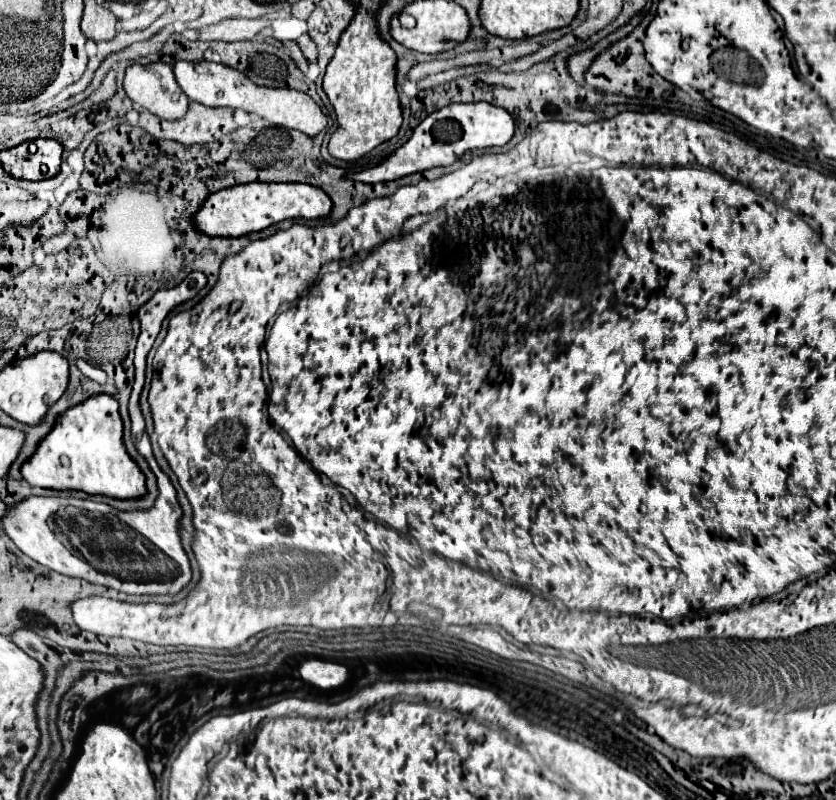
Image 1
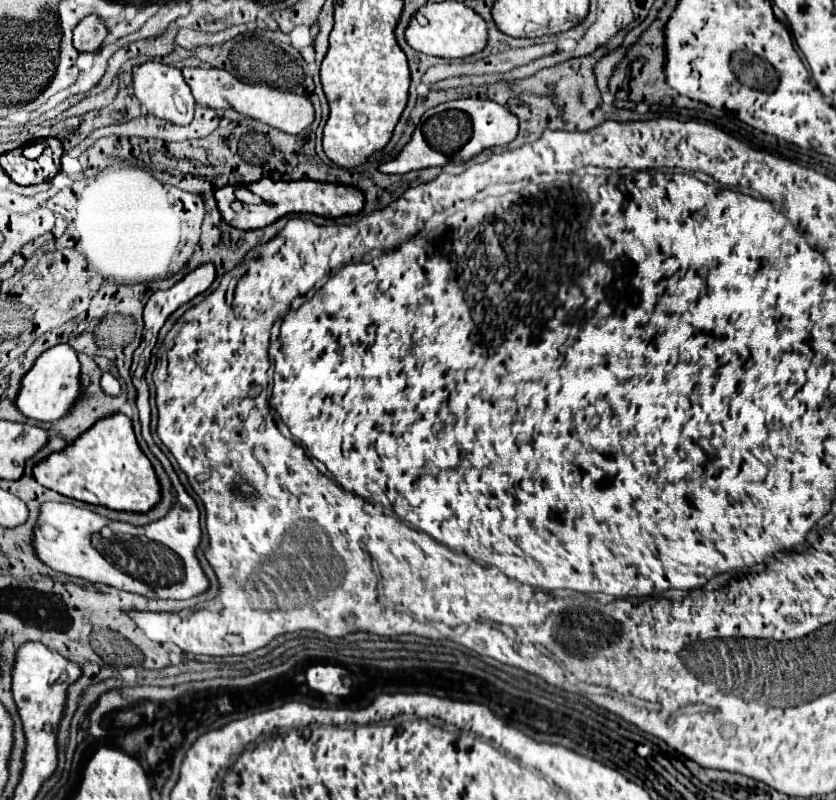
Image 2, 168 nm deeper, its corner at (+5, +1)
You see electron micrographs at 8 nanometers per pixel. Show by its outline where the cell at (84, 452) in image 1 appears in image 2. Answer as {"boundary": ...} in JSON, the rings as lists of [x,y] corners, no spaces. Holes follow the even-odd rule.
{"boundary":[[[122,412],[98,420],[64,450],[38,462],[32,472],[36,482],[48,490],[112,510],[148,512],[160,500],[160,484],[152,464],[136,442],[130,418]]]}

